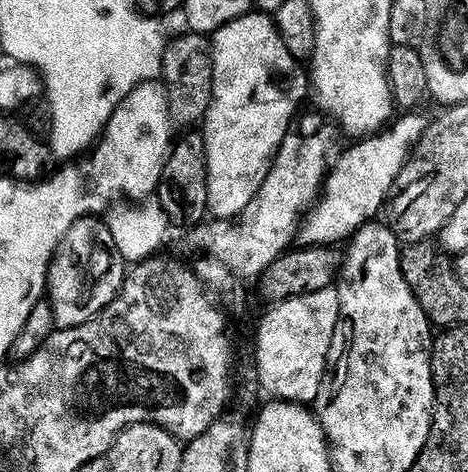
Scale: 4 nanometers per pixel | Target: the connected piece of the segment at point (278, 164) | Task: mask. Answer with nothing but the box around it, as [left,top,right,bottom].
[188,111,338,279]

